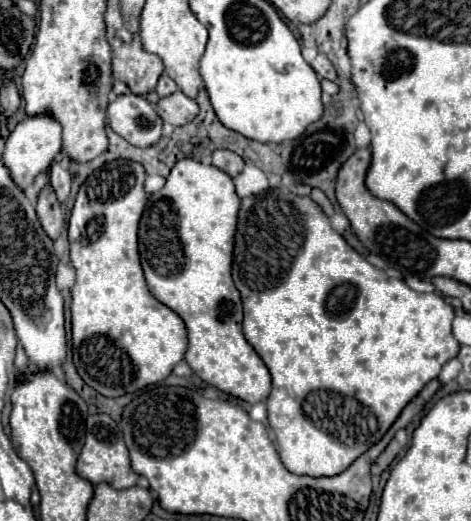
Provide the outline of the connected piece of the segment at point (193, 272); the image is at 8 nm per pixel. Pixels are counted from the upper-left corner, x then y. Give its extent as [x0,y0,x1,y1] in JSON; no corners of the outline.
[140,158,270,402]

